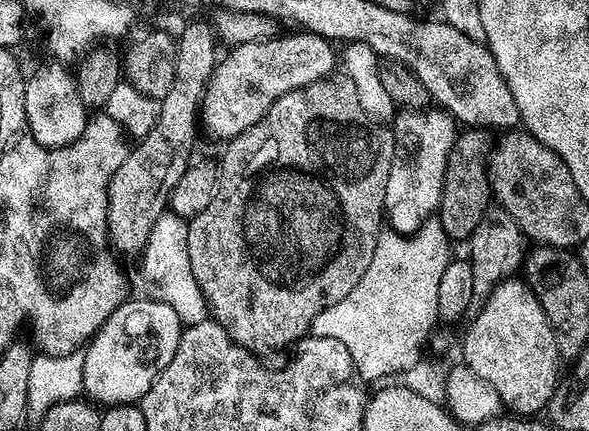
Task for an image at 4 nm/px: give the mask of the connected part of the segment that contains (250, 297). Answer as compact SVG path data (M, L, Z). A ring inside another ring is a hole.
M331 76L280 96L280 100L276 100L276 104L268 108L259 122L252 124L252 128L248 128L243 134L229 139L225 146L226 151L222 154L218 172L218 186L211 203L188 222L188 260L192 264L192 276L196 276L196 284L200 284L209 317L226 330L237 346L263 356L269 350L293 347L301 338L307 337L312 320L316 320L316 316L320 316L324 308L340 304L340 300L344 300L344 296L348 296L348 292L352 292L352 288L360 284L360 276L368 272L368 264L372 264L372 252L376 252L376 240L384 229L386 189L394 159L394 132L389 125L371 120L364 108L360 108L356 84L352 84L350 78Z

